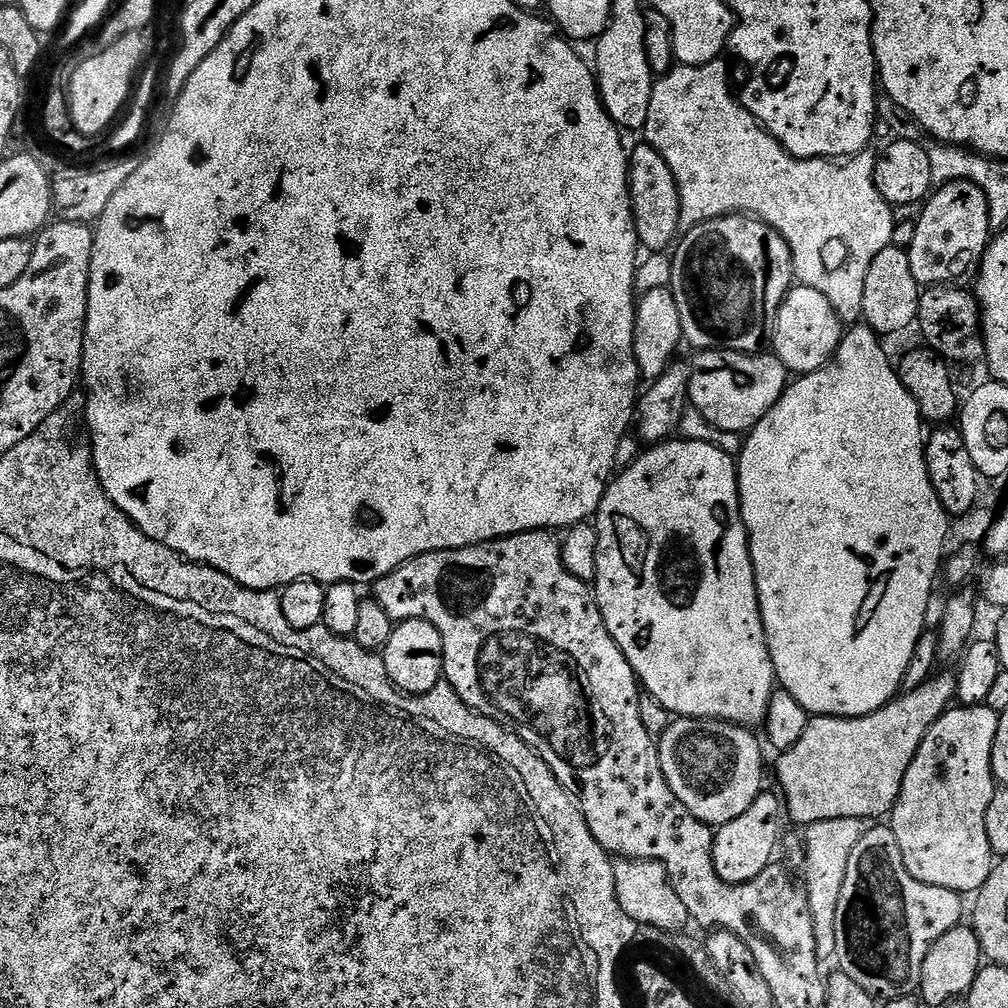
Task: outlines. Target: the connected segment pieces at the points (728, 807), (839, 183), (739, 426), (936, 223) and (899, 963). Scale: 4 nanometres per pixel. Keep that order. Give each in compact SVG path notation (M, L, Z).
M676 718L658 737L662 774L666 774L670 790L704 824L719 826L733 821L765 787L764 756L752 732L724 720Z
M727 59L702 66L673 66L655 81L650 114L642 131L643 139L662 158L676 179L680 191L680 227L687 230L719 216L743 214L769 224L792 251L792 271L803 287L818 290L830 298L830 306L848 326L861 323L862 290L870 262L892 244L897 222L894 209L874 186L876 156L865 150L843 162L799 160L790 155L773 136L760 127L728 85Z
M704 350L696 361L691 361L688 398L691 407L697 408L714 426L727 432L747 433L780 400L790 383L790 373L775 354L749 354L746 352L721 352Z
M968 180L939 185L919 209L914 242L910 242L910 246L906 249L914 278L922 286L967 289L980 274L980 263L984 261L984 251L988 249L993 232L988 213L988 199L981 188L974 186Z
M880 826L869 827L868 832L862 834L858 846L854 846L854 854L850 854L850 866L846 866L846 882L842 882L842 898L838 902L834 938L838 938L839 971L854 978L877 1002L883 1002L919 993L922 962L926 962L930 946L934 946L946 930L957 927L963 916L965 919L966 908L964 912L961 893L918 882L918 878L906 870L906 862L902 862L902 850L898 850L898 838L894 838L891 827L876 827Z

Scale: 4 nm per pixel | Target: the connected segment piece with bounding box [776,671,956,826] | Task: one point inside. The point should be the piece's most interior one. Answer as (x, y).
(841, 767)

